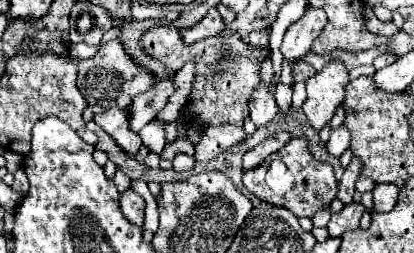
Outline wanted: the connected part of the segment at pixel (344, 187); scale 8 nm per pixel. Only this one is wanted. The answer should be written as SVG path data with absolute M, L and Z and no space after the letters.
M353 159L351 165L345 169L343 177L339 179L339 189L337 189L337 199L341 203L353 203L353 193L355 193L355 181L361 175L361 161Z

